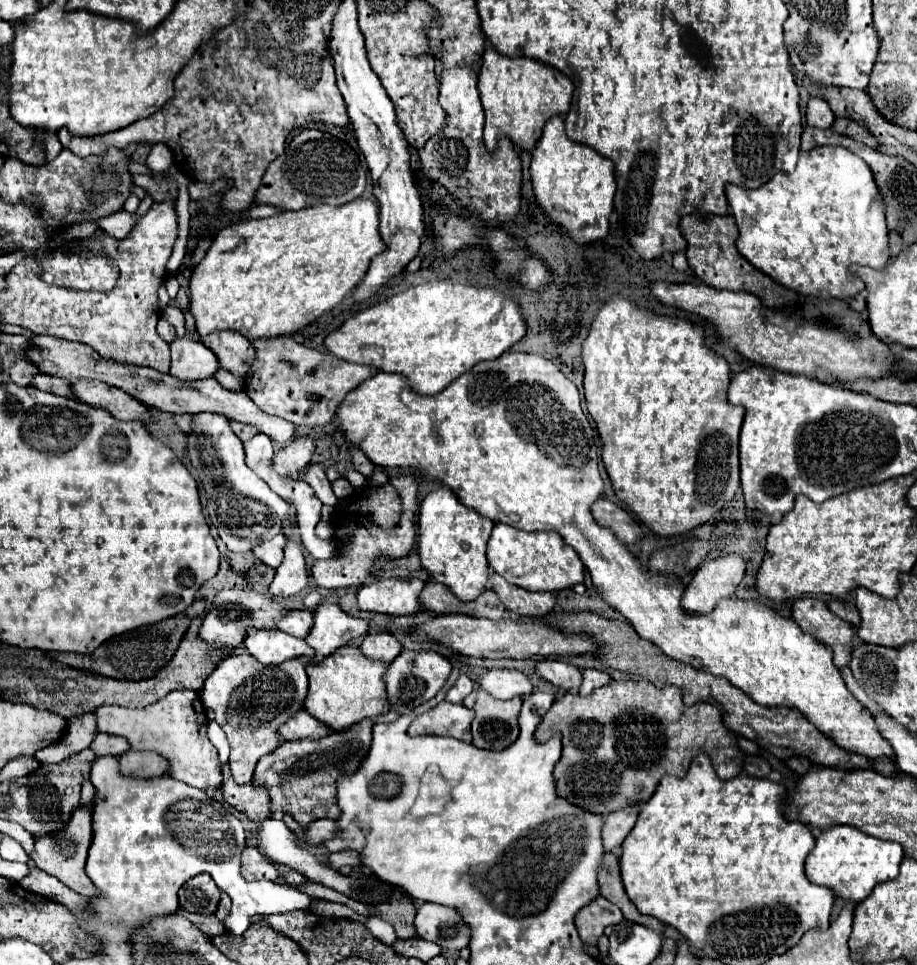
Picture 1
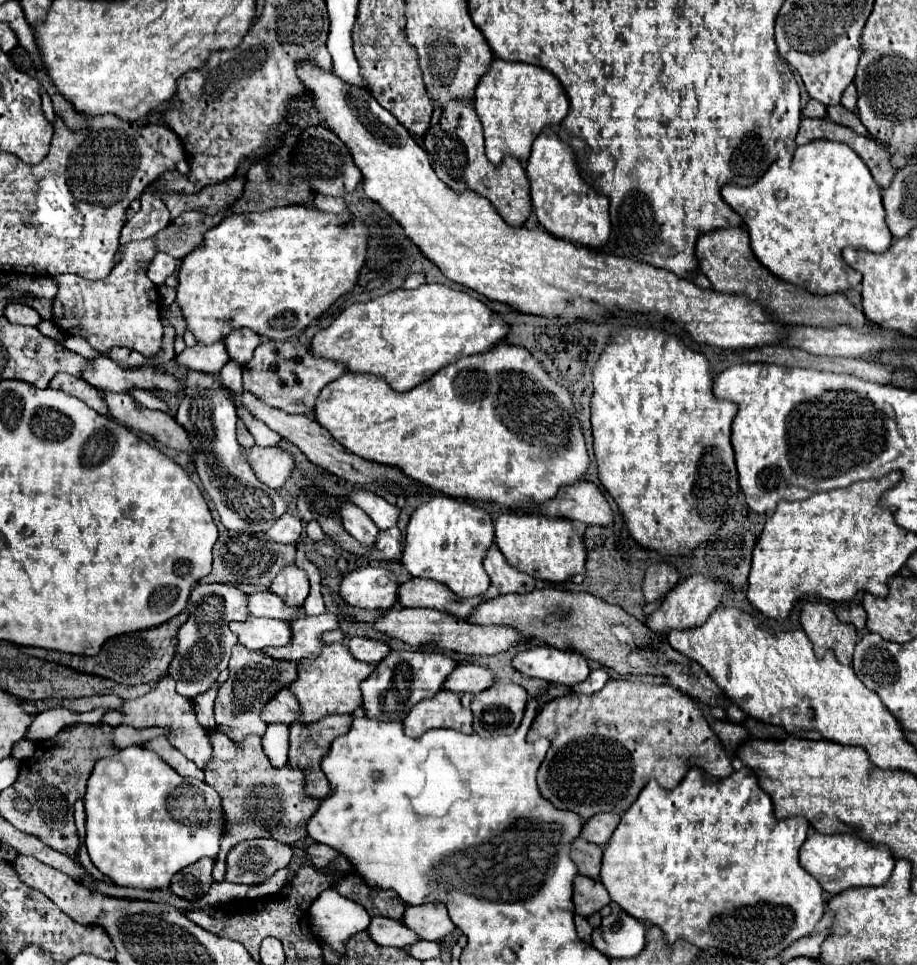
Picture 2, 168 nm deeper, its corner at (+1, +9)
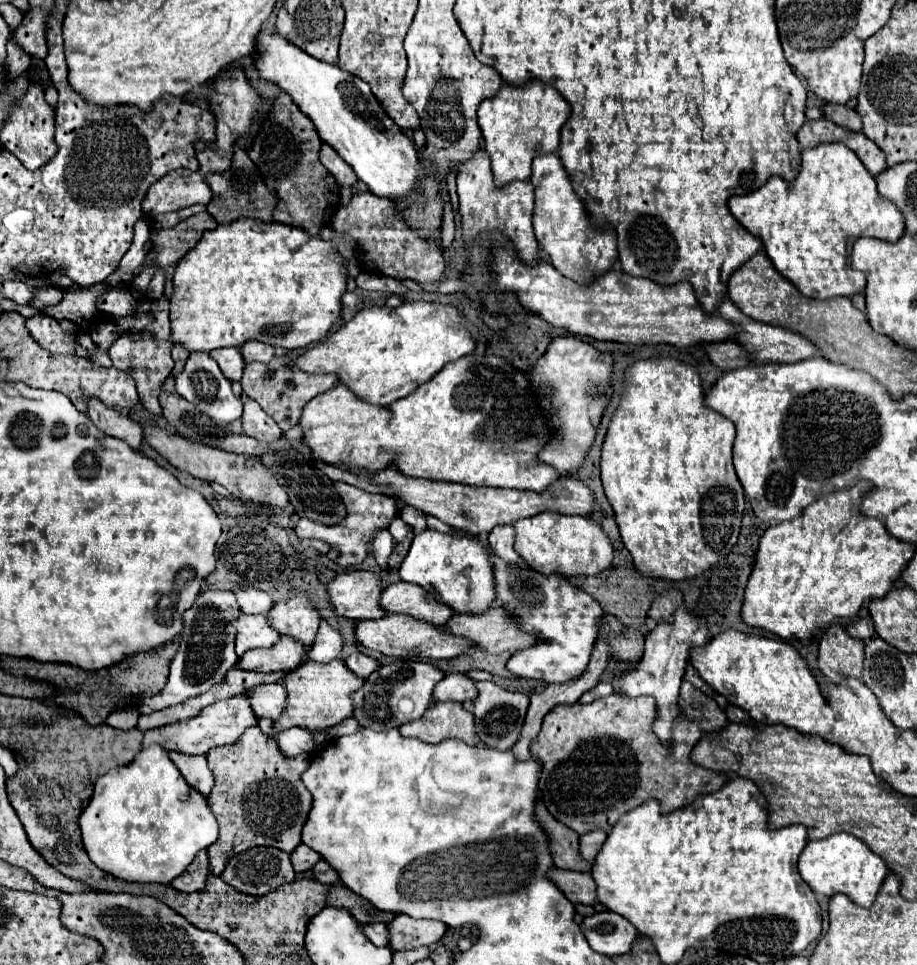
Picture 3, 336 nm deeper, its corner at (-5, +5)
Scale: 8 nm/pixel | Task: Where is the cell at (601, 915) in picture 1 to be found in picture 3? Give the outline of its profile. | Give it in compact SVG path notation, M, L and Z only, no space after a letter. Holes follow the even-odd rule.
M551 867L547 871L547 879L555 883L563 895L571 903L583 903L583 905L593 905L597 901L597 891L595 891L595 881L591 873L581 873L581 871L565 871L559 867Z

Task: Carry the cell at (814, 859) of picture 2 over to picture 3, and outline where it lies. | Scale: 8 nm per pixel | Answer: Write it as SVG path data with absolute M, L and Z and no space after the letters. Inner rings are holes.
M835 833L821 841L809 841L799 859L799 873L815 893L825 897L843 893L861 907L873 905L879 887L887 875L885 861L881 861L863 841L847 833Z

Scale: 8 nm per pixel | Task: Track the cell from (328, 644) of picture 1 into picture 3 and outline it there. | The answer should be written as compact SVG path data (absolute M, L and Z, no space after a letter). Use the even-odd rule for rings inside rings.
M281 637L277 645L271 649L255 649L247 651L237 661L237 669L243 671L293 671L301 661L307 659L307 649L303 643L295 641L293 637Z

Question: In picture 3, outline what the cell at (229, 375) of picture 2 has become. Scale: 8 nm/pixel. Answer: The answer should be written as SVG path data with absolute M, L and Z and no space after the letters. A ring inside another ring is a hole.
M233 383L233 393L241 399L243 403L243 415L241 415L241 423L243 423L243 429L247 435L251 435L253 439L257 441L263 441L263 443L273 443L281 437L281 429L279 425L255 403L251 401L243 389L241 389L241 383Z

